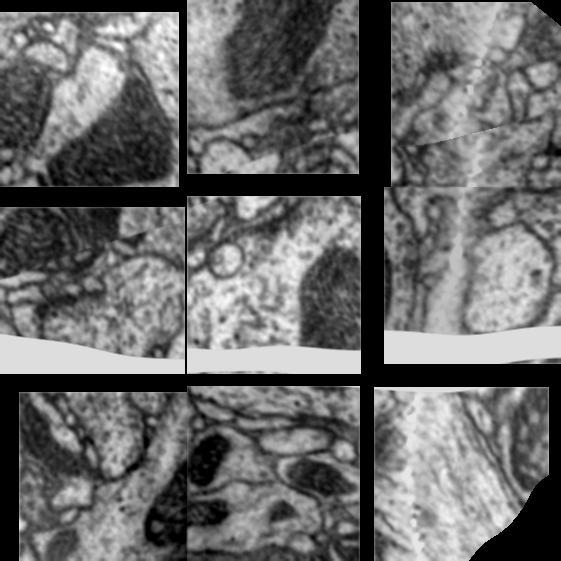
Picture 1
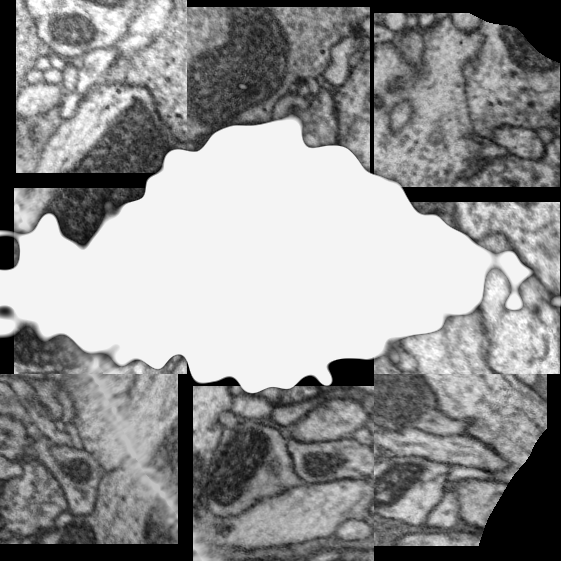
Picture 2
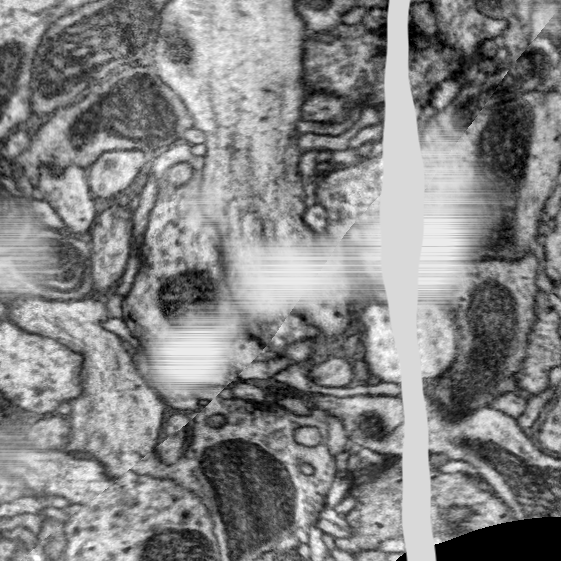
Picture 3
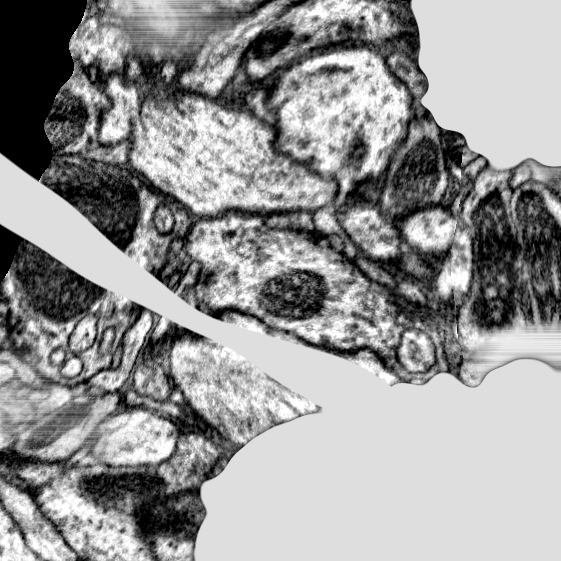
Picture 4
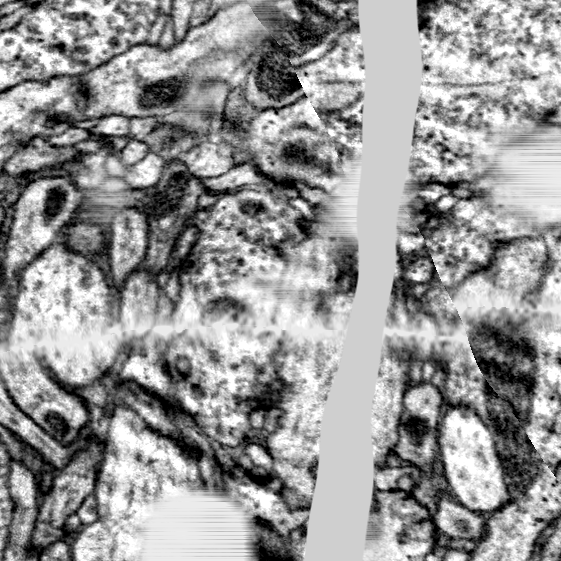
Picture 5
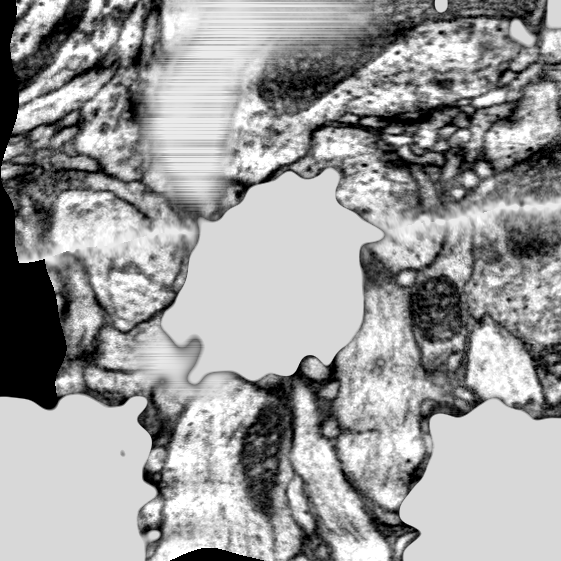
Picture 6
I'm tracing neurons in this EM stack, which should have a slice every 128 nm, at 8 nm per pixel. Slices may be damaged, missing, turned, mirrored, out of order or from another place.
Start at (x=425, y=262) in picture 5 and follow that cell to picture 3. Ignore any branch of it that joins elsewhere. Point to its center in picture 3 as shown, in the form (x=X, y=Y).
(x=317, y=218)

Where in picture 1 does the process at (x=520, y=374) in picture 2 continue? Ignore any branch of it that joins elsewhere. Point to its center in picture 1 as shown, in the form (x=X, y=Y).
(x=480, y=416)

